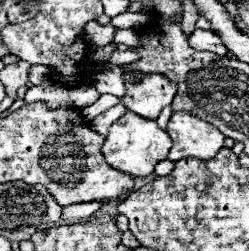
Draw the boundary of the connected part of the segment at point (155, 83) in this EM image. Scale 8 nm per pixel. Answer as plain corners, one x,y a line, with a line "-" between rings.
129,70
123,72
123,82
127,88
123,98
127,110
149,120
157,120
159,112
173,102
177,92
177,84
161,74
141,74

